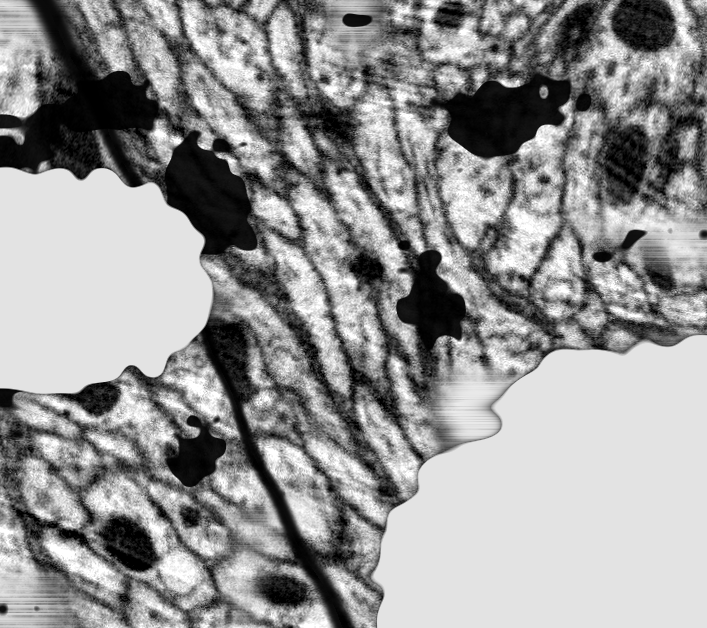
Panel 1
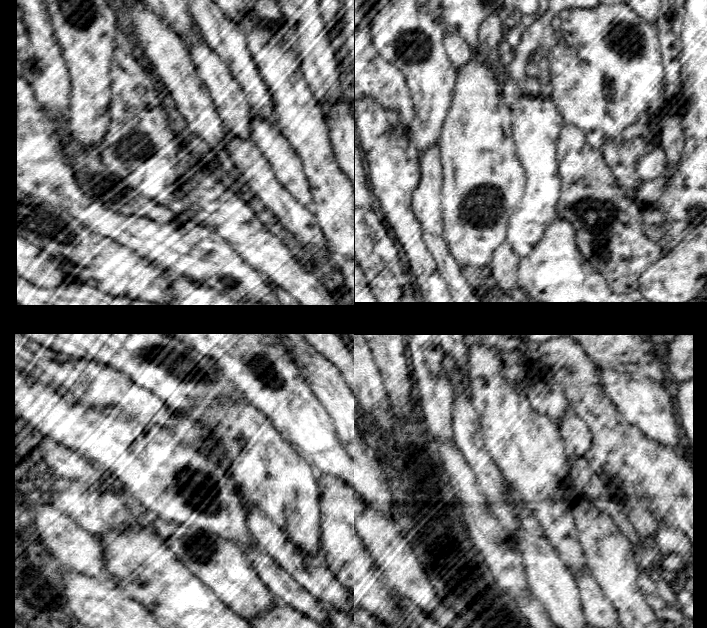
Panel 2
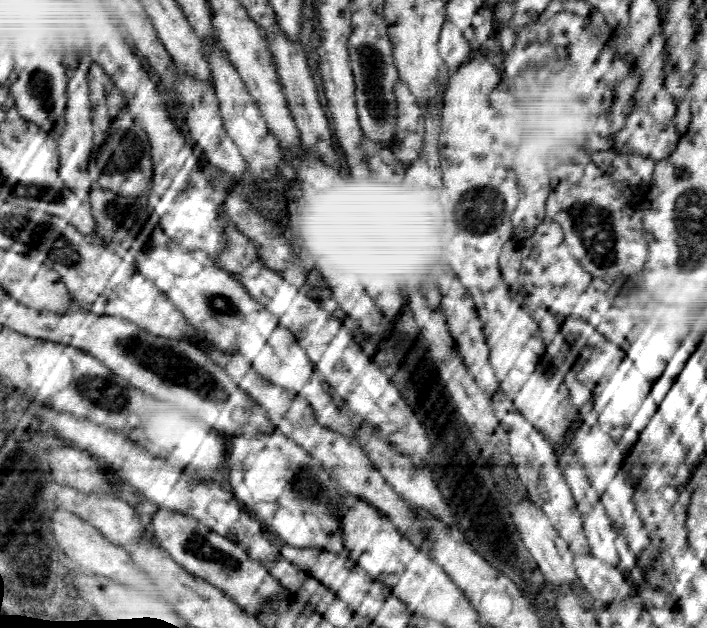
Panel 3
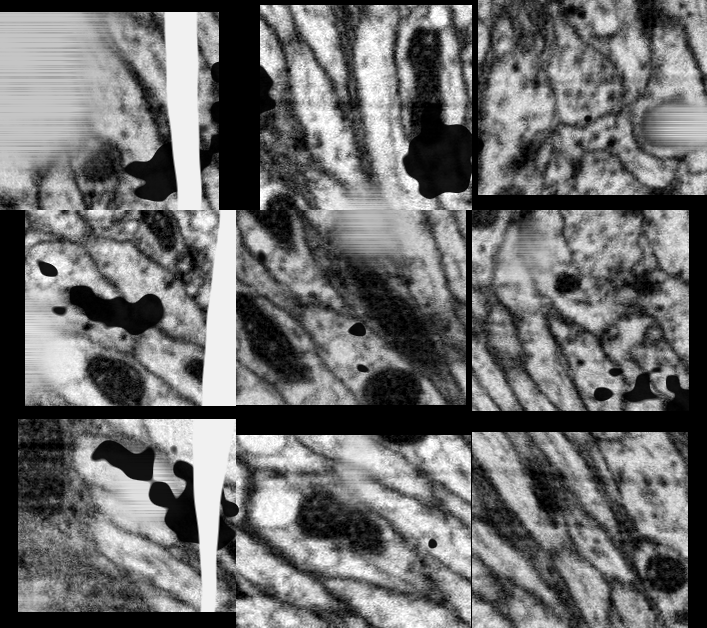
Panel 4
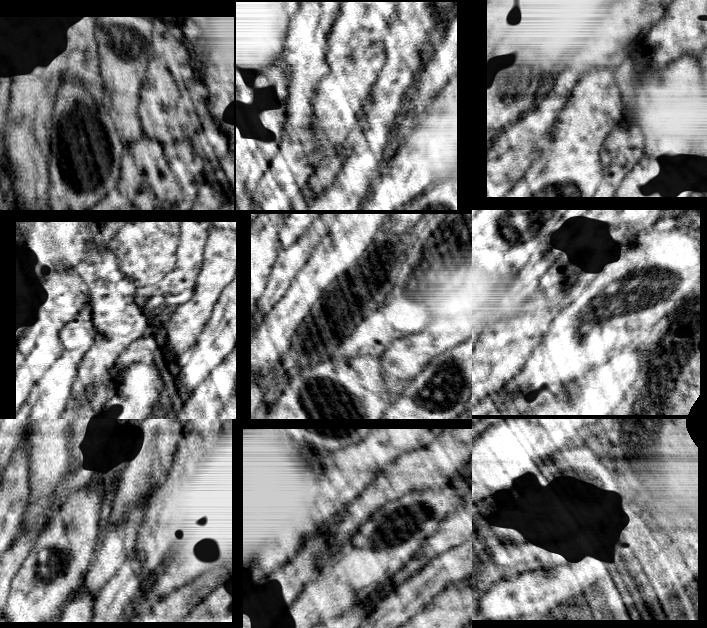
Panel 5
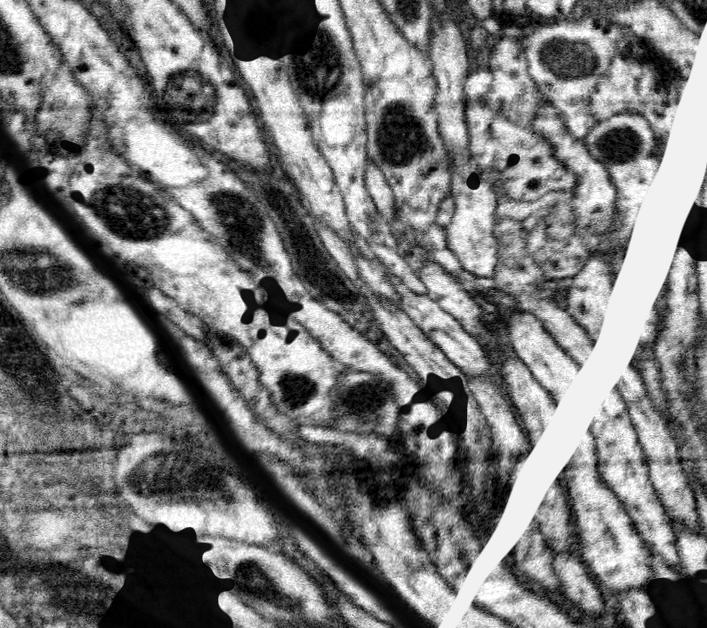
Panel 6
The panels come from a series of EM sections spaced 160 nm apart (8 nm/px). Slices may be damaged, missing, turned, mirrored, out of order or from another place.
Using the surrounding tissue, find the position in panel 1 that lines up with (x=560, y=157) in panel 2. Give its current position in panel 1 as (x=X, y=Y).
(x=559, y=161)

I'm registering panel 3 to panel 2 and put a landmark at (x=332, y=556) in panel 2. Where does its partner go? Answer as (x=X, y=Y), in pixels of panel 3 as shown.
(x=318, y=523)

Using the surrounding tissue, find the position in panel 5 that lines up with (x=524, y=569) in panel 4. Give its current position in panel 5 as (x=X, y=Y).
(x=207, y=569)

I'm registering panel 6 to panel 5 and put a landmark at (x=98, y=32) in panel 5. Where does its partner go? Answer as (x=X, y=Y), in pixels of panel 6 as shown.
(x=596, y=60)

